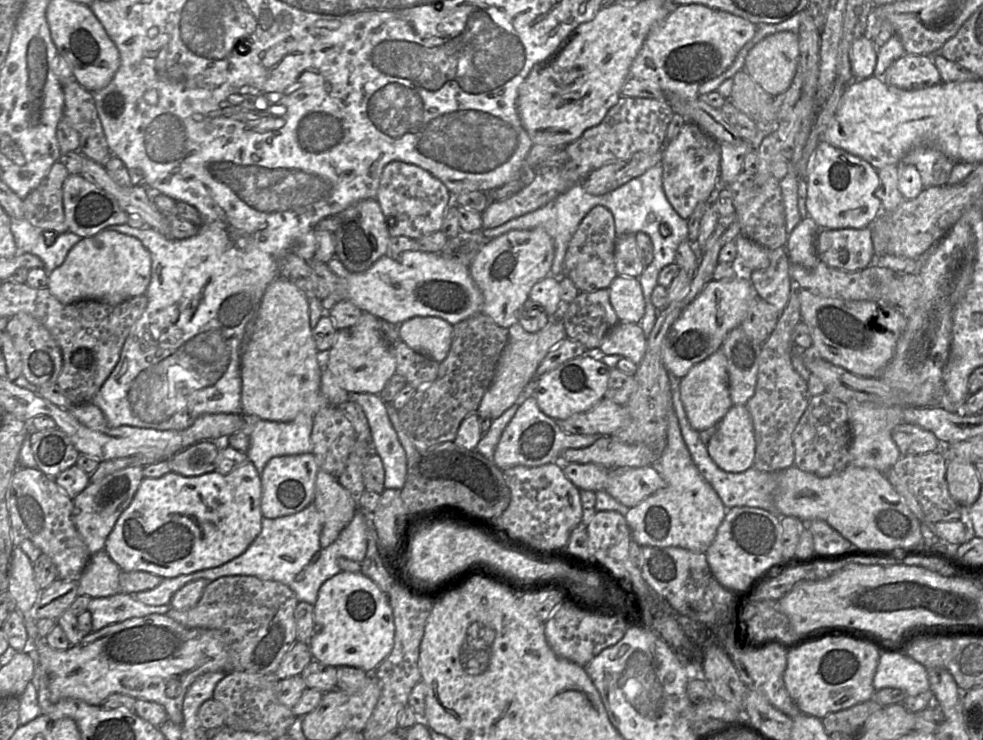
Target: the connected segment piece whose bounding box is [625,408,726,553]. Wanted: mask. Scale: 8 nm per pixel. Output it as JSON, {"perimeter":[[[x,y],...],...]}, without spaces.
{"perimeter":[[[674,408],[669,410],[667,446],[655,466],[664,479],[665,486],[628,509],[625,519],[633,541],[641,547],[680,547],[705,553],[725,517],[726,507],[694,464]]]}

